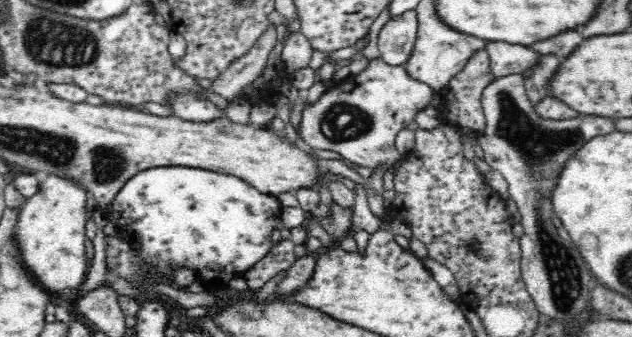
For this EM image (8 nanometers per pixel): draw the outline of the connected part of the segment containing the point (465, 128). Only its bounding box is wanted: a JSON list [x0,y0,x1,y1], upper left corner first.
[436,48,496,135]

